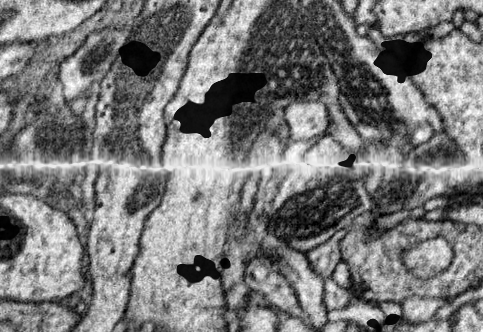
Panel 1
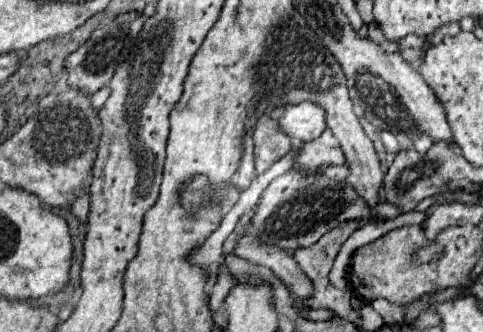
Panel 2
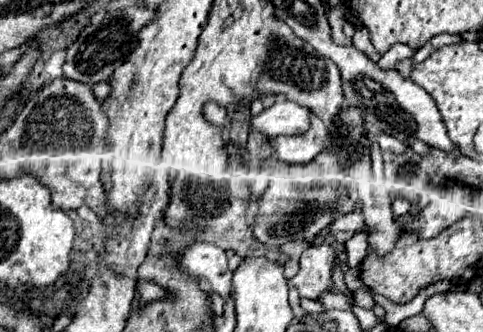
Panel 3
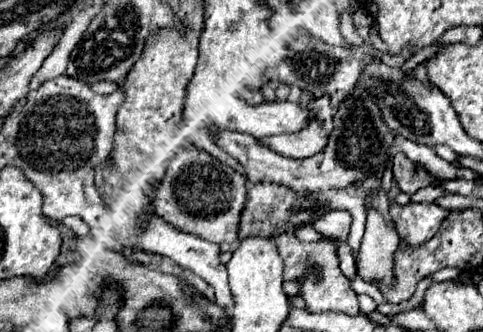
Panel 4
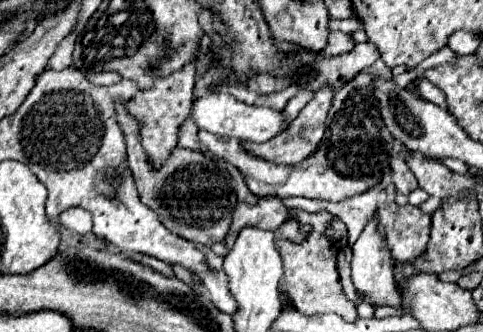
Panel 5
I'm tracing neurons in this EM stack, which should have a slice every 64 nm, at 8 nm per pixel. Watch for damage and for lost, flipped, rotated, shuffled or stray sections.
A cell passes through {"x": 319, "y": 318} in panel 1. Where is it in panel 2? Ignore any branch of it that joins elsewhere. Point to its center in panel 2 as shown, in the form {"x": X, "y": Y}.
{"x": 280, "y": 261}

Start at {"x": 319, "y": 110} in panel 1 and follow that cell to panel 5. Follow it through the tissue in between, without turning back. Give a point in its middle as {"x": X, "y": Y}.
{"x": 220, "y": 114}

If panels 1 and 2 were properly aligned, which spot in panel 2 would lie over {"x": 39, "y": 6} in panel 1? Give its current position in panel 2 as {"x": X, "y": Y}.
{"x": 45, "y": 6}

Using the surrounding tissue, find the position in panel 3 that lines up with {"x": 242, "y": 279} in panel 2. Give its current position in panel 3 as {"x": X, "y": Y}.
{"x": 251, "y": 277}

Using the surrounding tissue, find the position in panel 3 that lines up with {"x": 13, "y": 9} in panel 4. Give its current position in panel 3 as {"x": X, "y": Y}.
{"x": 10, "y": 4}

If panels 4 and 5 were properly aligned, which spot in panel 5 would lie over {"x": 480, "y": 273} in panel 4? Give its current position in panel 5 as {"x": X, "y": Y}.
{"x": 476, "y": 277}

